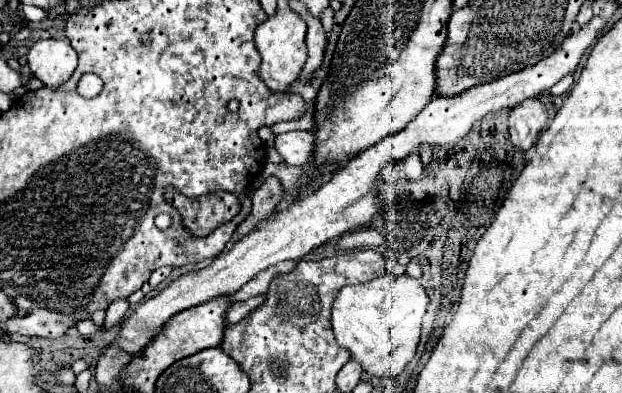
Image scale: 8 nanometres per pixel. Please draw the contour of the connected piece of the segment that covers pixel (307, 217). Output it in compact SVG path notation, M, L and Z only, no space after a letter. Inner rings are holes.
M592 17L592 21L586 27L580 27L580 31L576 31L564 39L560 51L552 53L544 61L538 61L536 65L530 65L528 69L522 69L520 73L506 75L498 81L470 87L460 95L432 99L424 107L424 111L418 113L418 117L404 131L394 133L392 137L384 137L384 141L372 145L370 149L360 151L342 169L338 169L328 183L320 185L310 195L292 201L288 207L282 207L264 225L260 225L252 233L244 235L238 243L234 243L232 251L220 253L208 267L196 269L196 271L190 271L190 273L178 277L164 291L160 291L156 297L140 303L136 307L136 311L122 323L118 339L112 345L116 345L120 351L124 351L128 355L136 355L156 335L156 329L160 329L176 313L192 309L192 307L202 305L206 301L212 301L216 297L236 293L246 281L250 281L262 269L276 265L280 261L300 259L306 253L310 253L314 247L320 247L330 239L338 239L340 235L350 233L350 231L370 223L372 217L382 210L378 201L380 197L378 197L374 183L377 182L379 173L386 163L402 161L408 153L418 151L420 143L424 143L424 141L428 141L430 145L444 145L444 143L460 141L464 135L468 135L472 123L482 119L486 113L500 111L500 109L512 109L512 107L520 105L524 99L536 97L536 95L548 91L564 75L572 75L576 71L580 57L584 55L584 51L594 43L594 39L604 29L606 29L606 21L600 17Z

